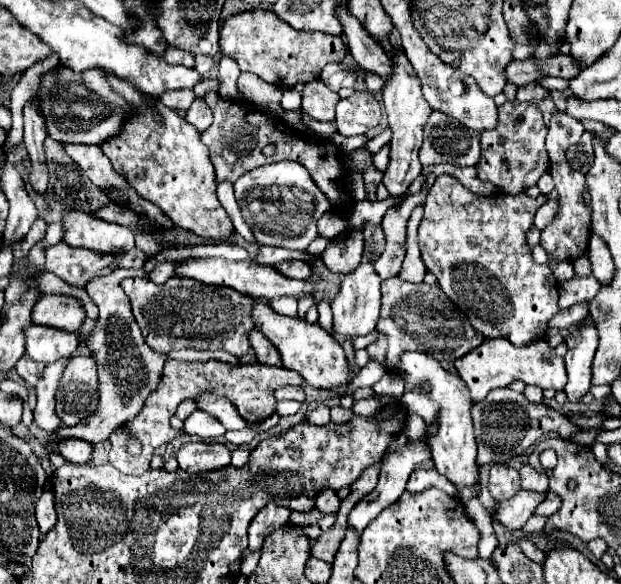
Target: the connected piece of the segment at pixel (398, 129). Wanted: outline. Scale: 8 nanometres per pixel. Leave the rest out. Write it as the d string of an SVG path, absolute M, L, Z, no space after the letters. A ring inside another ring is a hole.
M404 54L394 56L394 72L390 82L382 90L384 100L384 112L388 116L388 126L392 130L390 140L390 164L384 172L384 186L390 194L400 196L408 190L408 186L416 180L422 166L418 162L418 150L422 146L422 128L426 126L426 120L430 118L430 104L426 104L426 98L422 96L422 86L418 84L418 76L414 76L414 68L410 68L410 62Z

